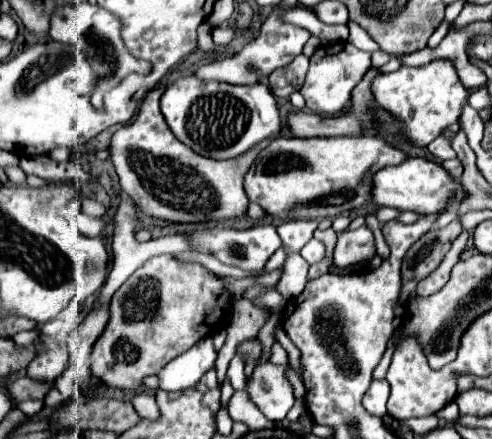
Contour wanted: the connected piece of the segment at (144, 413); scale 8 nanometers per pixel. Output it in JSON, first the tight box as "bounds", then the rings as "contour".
{"bounds":[131,392,159,420],"contour":[[[139,392],[139,394],[135,394],[133,400],[131,400],[131,404],[133,404],[133,408],[137,410],[137,414],[141,418],[157,420],[159,408],[157,408],[157,400],[155,400],[153,392]]]}

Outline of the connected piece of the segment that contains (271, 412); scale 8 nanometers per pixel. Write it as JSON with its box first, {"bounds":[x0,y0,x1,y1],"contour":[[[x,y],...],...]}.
{"bounds":[247,362,295,422],"contour":[[[271,362],[257,366],[253,370],[253,378],[247,386],[251,400],[273,422],[285,420],[287,412],[295,404],[293,390],[291,390],[289,382],[285,380],[285,370],[287,368],[275,366]]]}

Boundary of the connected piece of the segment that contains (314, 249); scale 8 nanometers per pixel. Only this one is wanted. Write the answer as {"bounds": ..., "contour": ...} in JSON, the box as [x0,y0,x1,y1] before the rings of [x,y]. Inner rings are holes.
{"bounds":[299,238,325,262],"contour":[[[313,238],[309,244],[305,244],[305,248],[299,254],[309,262],[319,262],[325,256],[325,244]]]}

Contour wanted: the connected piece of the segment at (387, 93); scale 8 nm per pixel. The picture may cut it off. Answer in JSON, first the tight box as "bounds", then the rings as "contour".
{"bounds":[373,58,469,146],"contour":[[[449,58],[431,60],[425,66],[403,66],[397,72],[381,74],[373,80],[377,106],[393,114],[403,126],[407,138],[417,146],[427,146],[445,128],[459,122],[463,106],[469,104],[469,88],[457,76],[457,68]]]}

